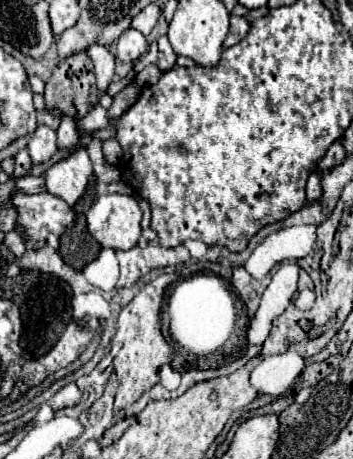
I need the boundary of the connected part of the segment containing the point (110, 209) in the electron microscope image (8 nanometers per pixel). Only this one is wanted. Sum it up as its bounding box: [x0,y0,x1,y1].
[86,195,142,249]

